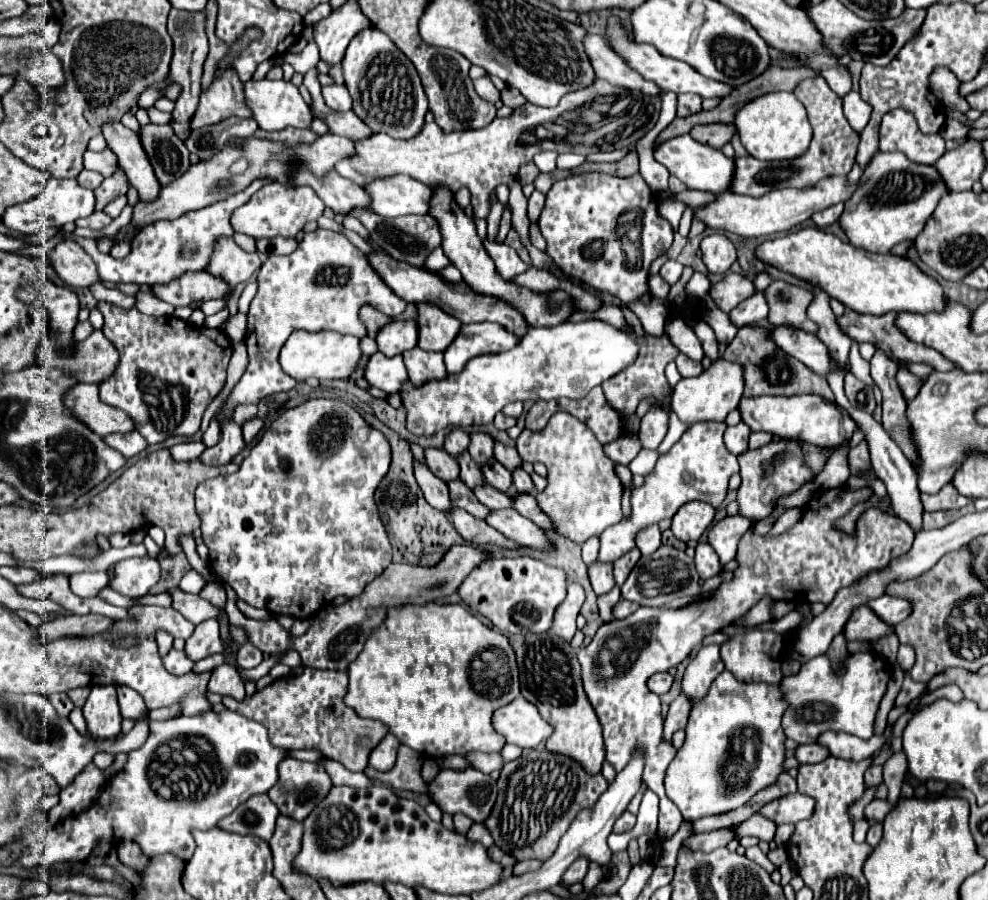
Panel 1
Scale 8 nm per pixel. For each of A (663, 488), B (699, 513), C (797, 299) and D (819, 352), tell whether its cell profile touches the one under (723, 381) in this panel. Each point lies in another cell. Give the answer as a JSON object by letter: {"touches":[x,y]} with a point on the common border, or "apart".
{"A":{"touches":[707,420]},"B":"apart","C":"apart","D":"apart"}

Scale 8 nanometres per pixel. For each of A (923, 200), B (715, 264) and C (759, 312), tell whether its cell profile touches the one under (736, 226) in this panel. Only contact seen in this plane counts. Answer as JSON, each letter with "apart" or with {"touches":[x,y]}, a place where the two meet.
{"A":{"touches":[853,193]},"B":{"touches":[720,231]},"C":"apart"}

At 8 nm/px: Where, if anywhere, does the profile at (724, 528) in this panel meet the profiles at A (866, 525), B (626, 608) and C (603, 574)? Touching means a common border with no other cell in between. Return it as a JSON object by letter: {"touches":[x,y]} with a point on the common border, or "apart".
{"A":{"touches":[739,543]},"B":"apart","C":"apart"}

